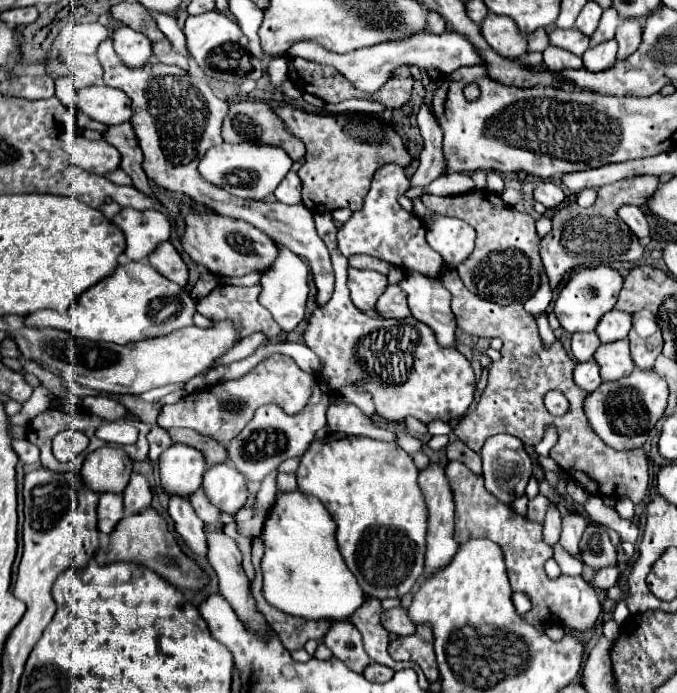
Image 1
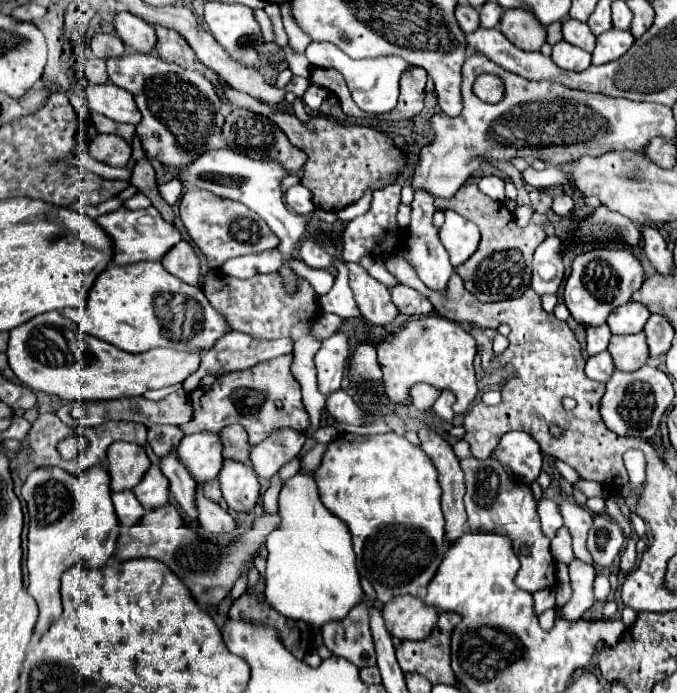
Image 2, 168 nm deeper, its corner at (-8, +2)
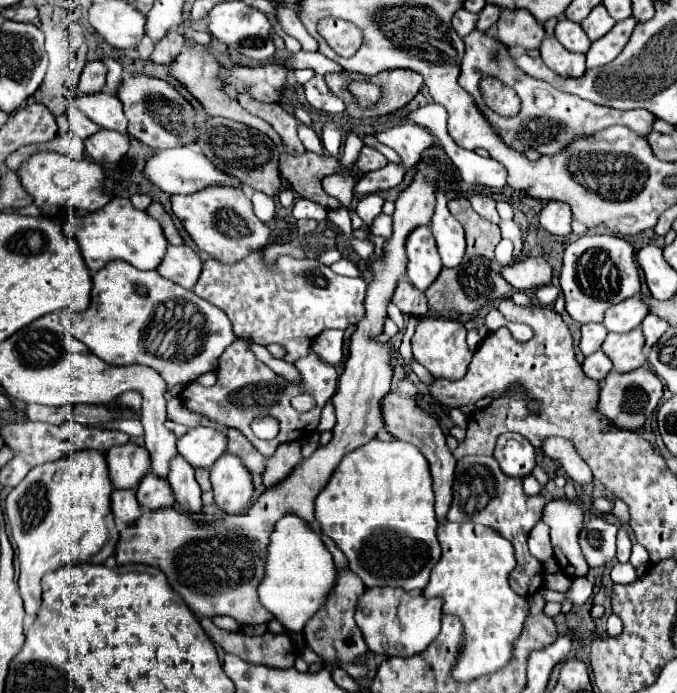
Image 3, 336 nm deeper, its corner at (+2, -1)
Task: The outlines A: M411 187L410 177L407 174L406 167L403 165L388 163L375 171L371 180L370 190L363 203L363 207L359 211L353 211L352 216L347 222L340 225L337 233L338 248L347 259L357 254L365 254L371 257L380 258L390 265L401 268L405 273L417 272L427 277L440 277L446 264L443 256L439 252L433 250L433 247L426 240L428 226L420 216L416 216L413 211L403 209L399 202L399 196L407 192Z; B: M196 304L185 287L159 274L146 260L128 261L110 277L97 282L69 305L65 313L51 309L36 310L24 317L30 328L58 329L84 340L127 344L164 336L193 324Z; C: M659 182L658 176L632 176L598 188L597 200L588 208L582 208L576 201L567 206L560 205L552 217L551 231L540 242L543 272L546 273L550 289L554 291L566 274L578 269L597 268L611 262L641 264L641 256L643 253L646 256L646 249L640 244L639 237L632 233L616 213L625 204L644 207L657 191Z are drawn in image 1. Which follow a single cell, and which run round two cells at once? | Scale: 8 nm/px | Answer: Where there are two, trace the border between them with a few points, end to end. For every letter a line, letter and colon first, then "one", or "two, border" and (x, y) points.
A: one
B: one
C: one

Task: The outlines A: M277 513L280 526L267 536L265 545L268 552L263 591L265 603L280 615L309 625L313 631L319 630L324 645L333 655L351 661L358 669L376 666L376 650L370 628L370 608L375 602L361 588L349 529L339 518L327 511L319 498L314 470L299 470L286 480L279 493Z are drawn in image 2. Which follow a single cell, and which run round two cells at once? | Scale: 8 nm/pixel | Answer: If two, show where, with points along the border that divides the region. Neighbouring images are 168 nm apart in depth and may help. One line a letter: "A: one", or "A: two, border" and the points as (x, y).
A: two, border (363, 592), (361, 599), (343, 617), (327, 621), (319, 630)

